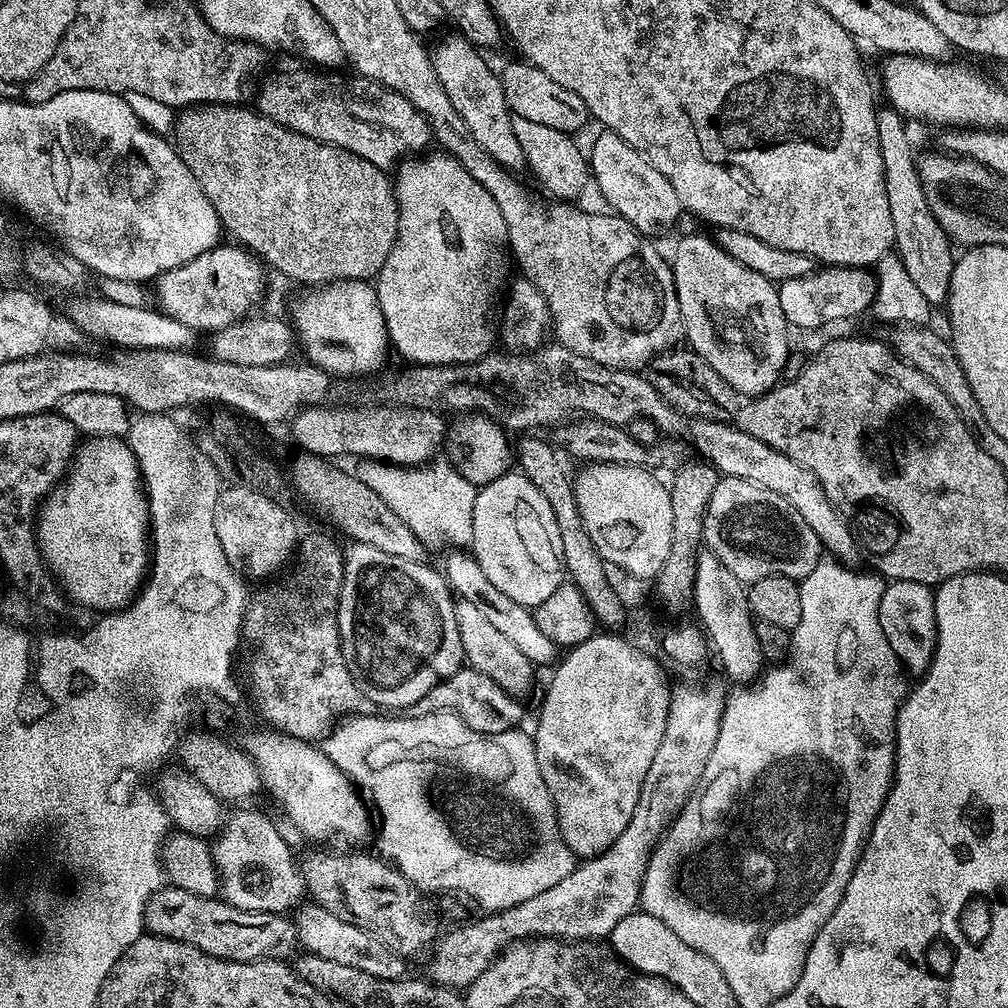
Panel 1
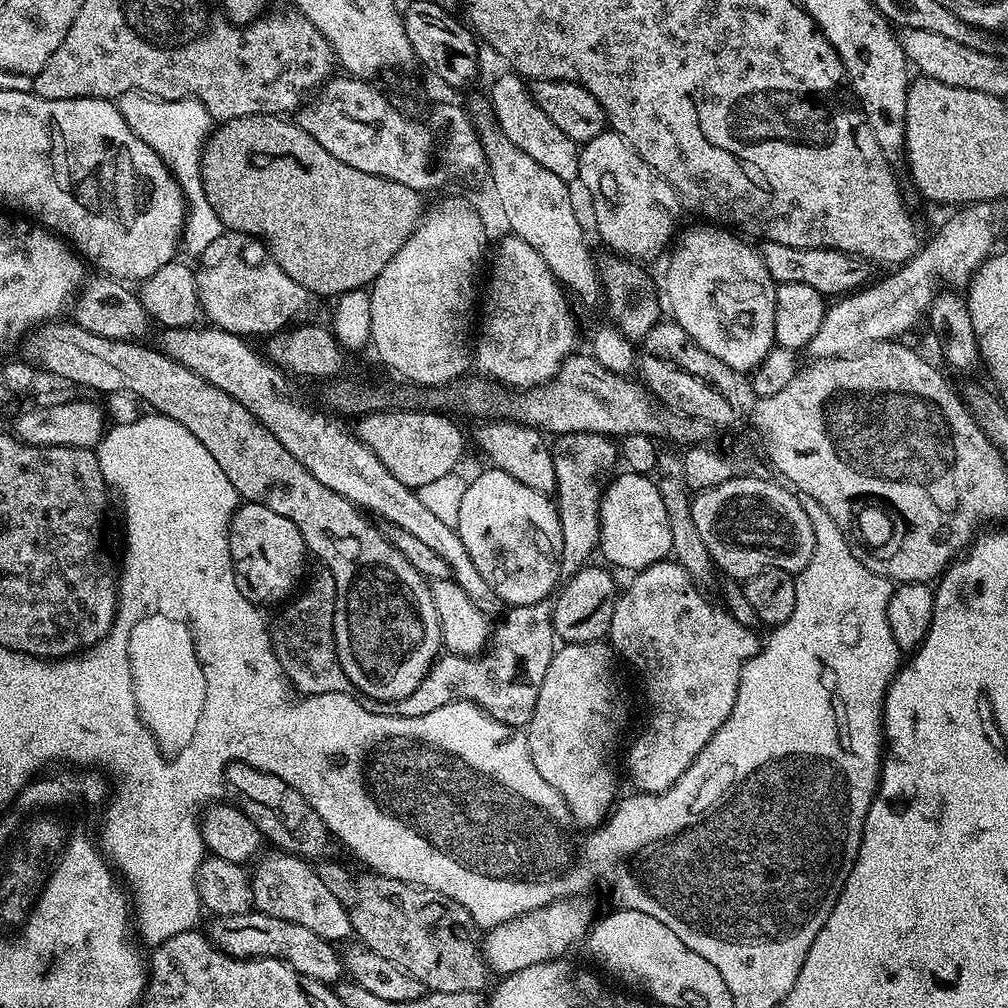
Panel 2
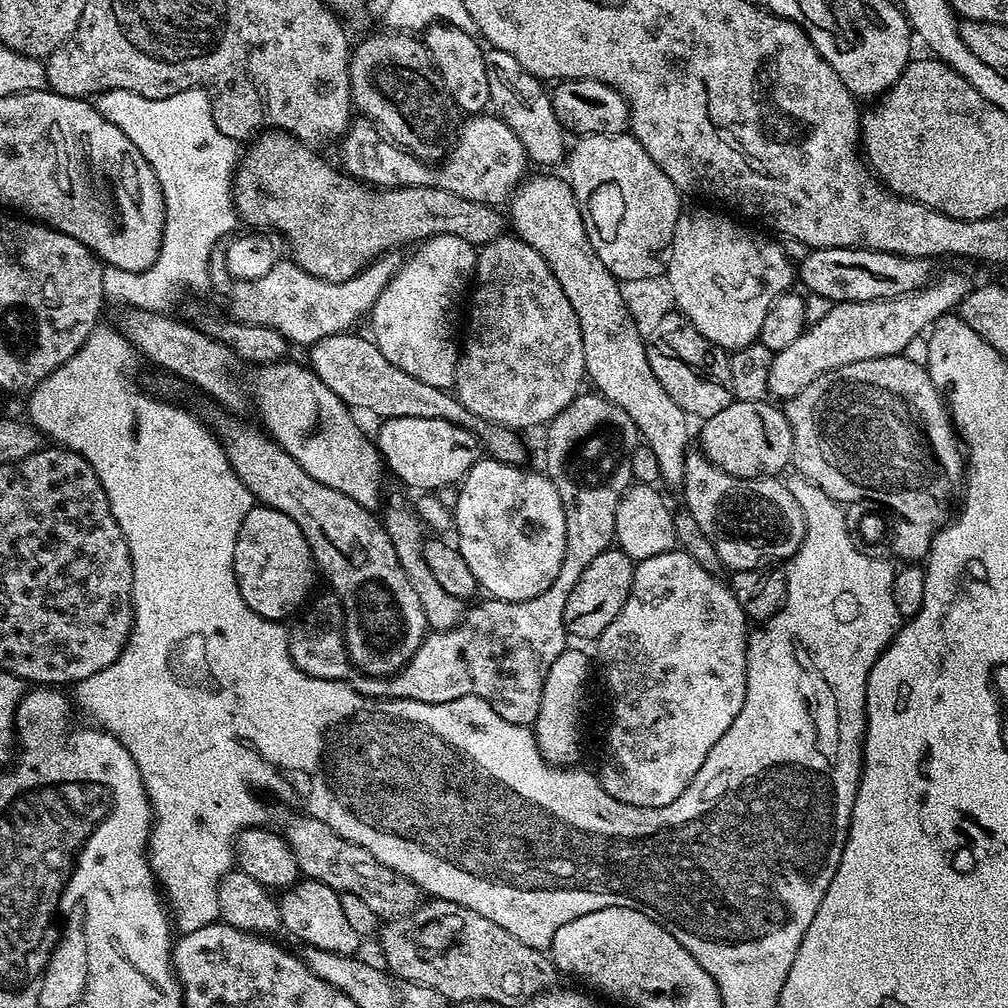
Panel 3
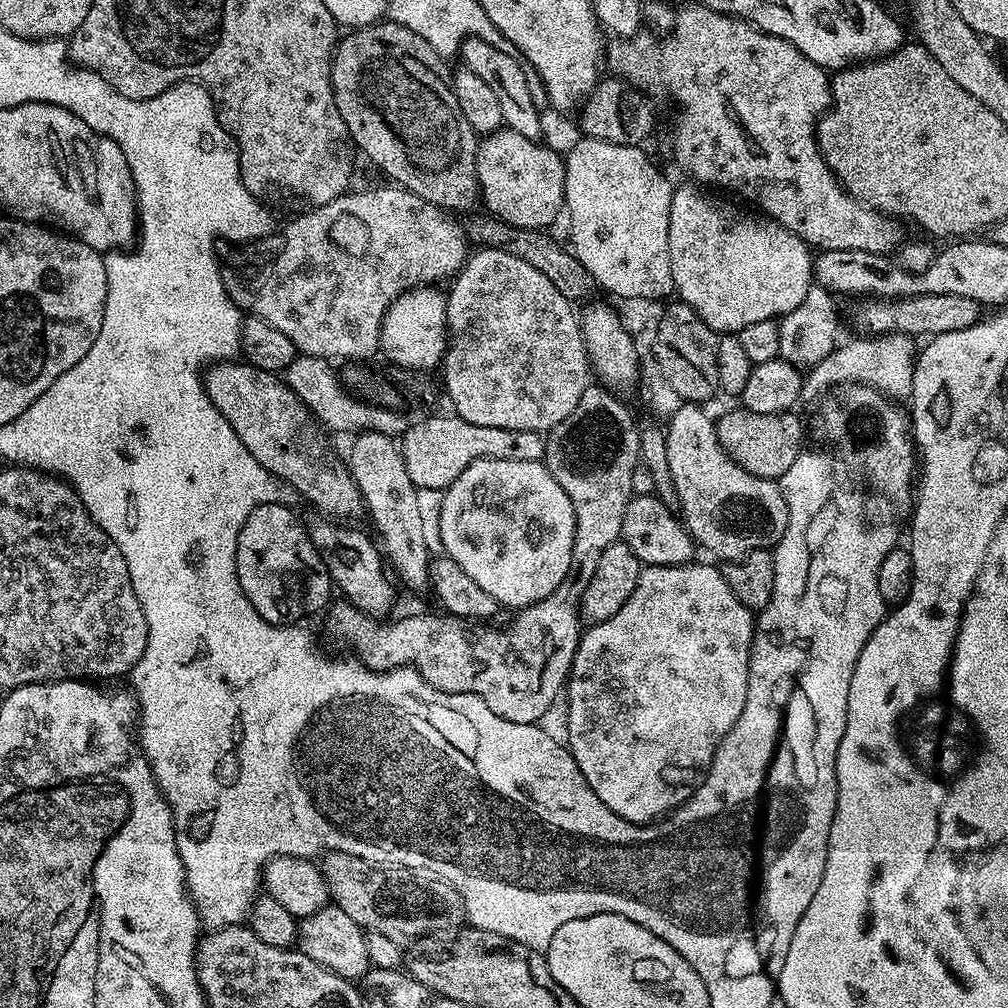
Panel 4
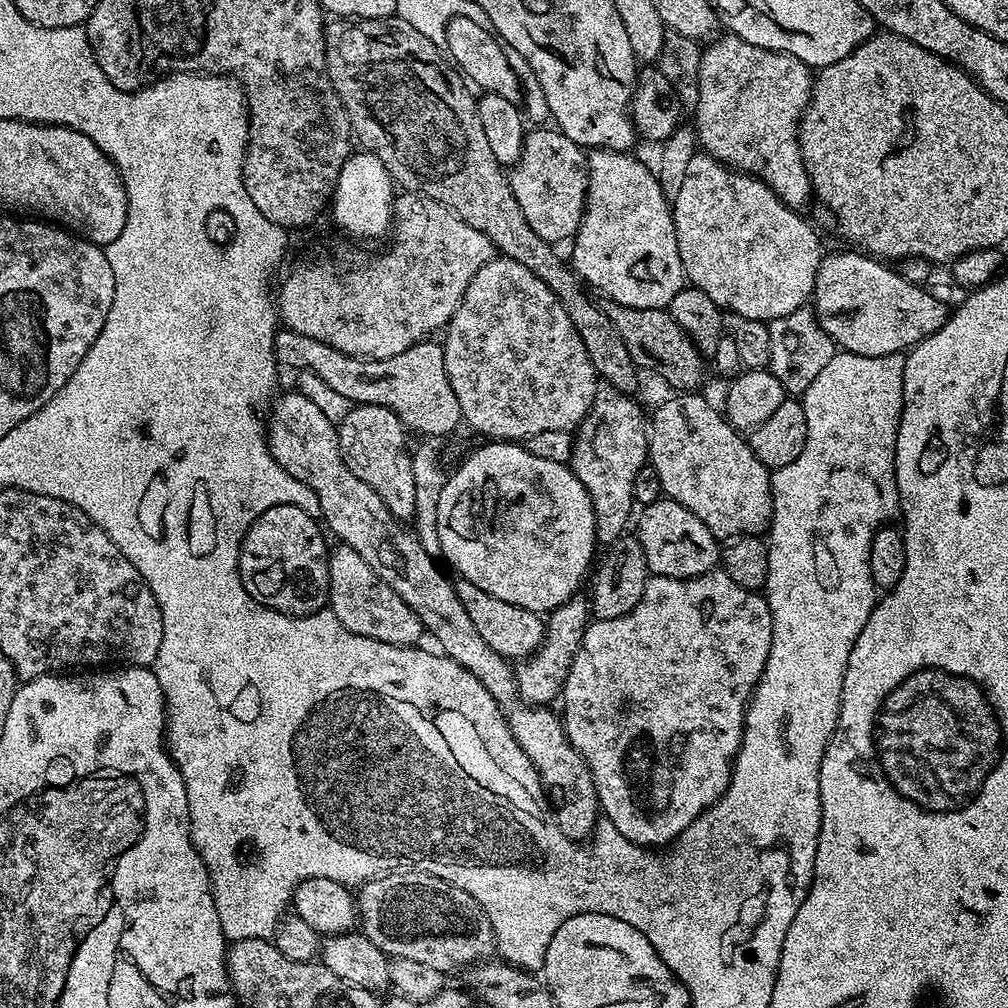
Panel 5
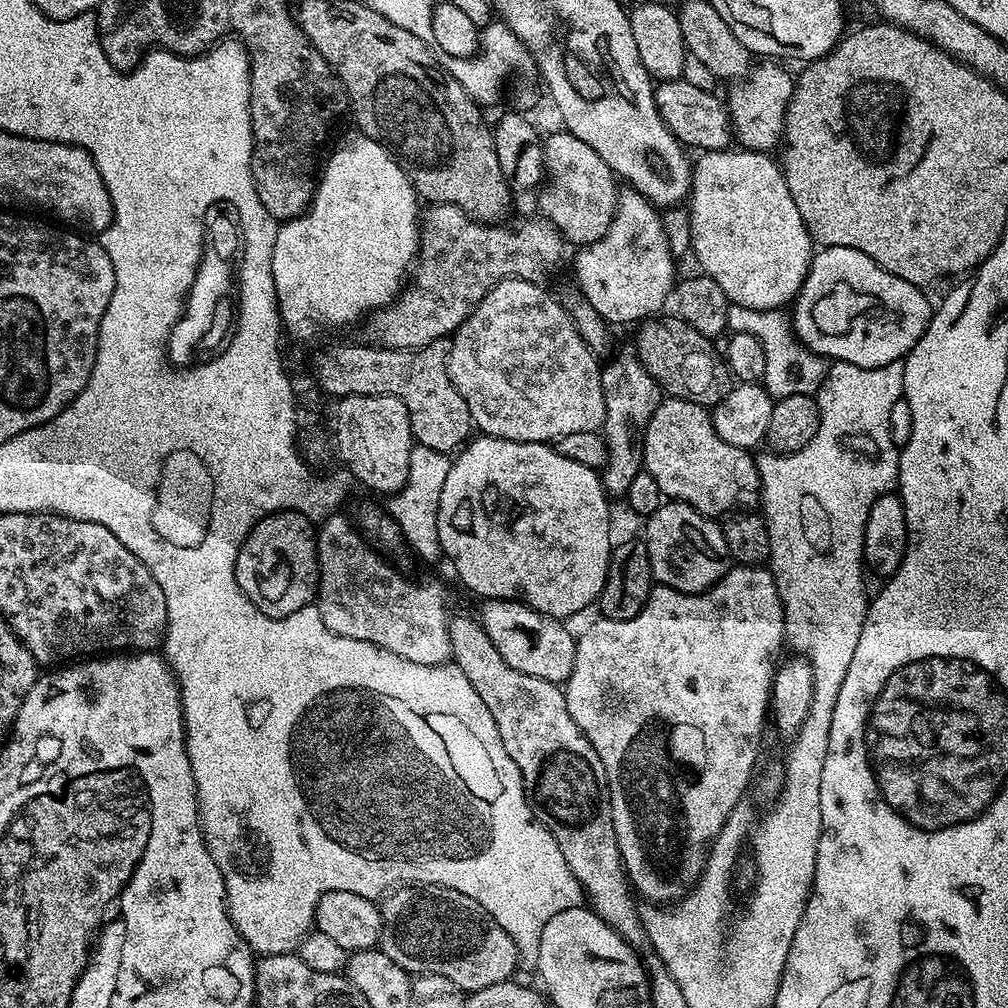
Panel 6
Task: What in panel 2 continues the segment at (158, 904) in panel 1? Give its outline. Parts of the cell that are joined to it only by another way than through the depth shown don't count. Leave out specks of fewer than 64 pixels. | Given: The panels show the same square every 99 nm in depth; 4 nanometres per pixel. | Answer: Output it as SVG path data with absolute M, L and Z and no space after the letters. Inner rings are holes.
M255 910L233 916L217 916L211 922L213 924L206 928L207 935L227 956L236 956L240 960L281 960L300 973L305 981L315 982L320 986L335 985L345 975L344 961L337 945L326 938L318 938L314 930L298 926L298 922L286 922L286 918L274 918Z

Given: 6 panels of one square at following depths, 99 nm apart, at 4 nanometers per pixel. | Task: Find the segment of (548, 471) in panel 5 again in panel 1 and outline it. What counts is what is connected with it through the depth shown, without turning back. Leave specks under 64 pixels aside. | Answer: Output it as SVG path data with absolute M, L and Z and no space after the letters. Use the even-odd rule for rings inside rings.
M523 474L512 475L499 476L477 491L470 552L498 590L516 603L535 606L565 583L562 538L550 502Z

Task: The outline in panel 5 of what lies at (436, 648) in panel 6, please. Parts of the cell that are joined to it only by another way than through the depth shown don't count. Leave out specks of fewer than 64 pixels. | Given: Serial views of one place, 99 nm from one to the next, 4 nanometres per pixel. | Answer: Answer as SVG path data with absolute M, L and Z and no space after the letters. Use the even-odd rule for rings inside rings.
M337 543L328 553L328 602L334 618L346 630L354 634L362 634L366 638L374 638L378 642L398 644L401 646L416 646L421 643L422 629L418 614L366 566L362 554L350 546Z

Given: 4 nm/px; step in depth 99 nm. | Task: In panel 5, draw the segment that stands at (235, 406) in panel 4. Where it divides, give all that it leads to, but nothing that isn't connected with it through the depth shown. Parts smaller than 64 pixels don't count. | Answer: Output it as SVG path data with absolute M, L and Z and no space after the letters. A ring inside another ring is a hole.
M291 390L285 396L279 396L275 397L274 403L271 405L271 408L273 407L272 413L266 416L268 449L274 462L278 462L278 466L282 466L282 470L286 470L286 474L290 474L290 478L298 478L298 482L304 482L310 490L314 490L314 494L318 494L319 519L322 521L323 527L331 535L333 532L339 543L350 546L354 550L358 550L358 554L362 554L366 566L370 566L370 570L374 570L374 574L378 574L378 578L382 578L382 582L386 582L386 586L390 586L390 590L394 590L394 594L398 594L398 598L402 598L402 602L406 602L406 606L410 606L410 610L414 610L414 614L418 614L421 629L427 635L429 632L440 643L439 651L443 655L449 656L454 662L458 662L458 666L462 666L470 674L474 674L474 678L478 678L478 682L482 682L482 686L486 686L486 690L494 698L494 702L500 705L504 713L504 720L508 723L508 729L514 734L518 746L524 751L526 758L530 758L530 762L536 767L536 772L540 775L543 795L545 797L548 795L549 801L547 800L547 803L550 805L551 819L562 830L562 834L566 834L571 840L577 842L591 837L592 829L595 828L596 821L601 815L600 800L596 796L596 787L582 754L578 754L578 750L574 750L574 746L568 741L561 717L557 713L555 716L551 712L553 710L551 707L533 706L520 699L516 690L513 667L504 657L494 650L490 650L490 646L486 646L482 634L478 634L478 630L474 630L474 622L470 622L470 617L463 609L462 602L458 602L453 581L451 579L448 581L440 573L439 567L441 565L432 560L430 554L426 554L426 550L422 550L422 542L418 542L415 531L394 518L386 510L386 504L382 502L382 498L378 498L378 494L374 494L374 490L370 486L366 486L366 482L362 482L362 478L357 478L350 471L350 466L346 466L342 462L340 433L337 425L326 418L322 411L318 410L318 407L314 406L314 403L310 402L309 398L304 397L300 391Z

